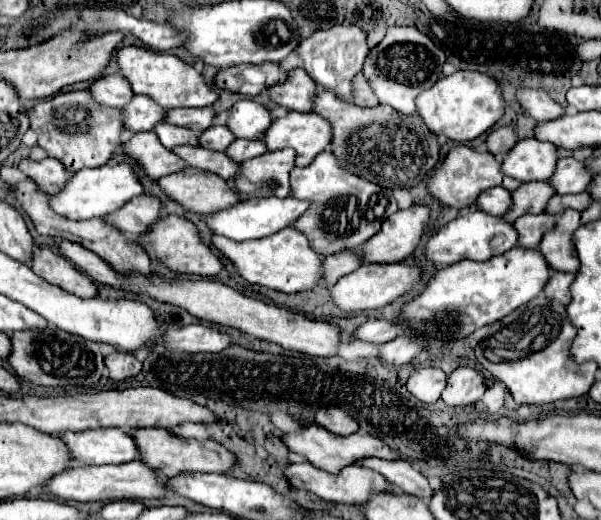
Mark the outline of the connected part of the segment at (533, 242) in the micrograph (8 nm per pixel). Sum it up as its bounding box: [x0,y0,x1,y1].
[515,212,555,248]

